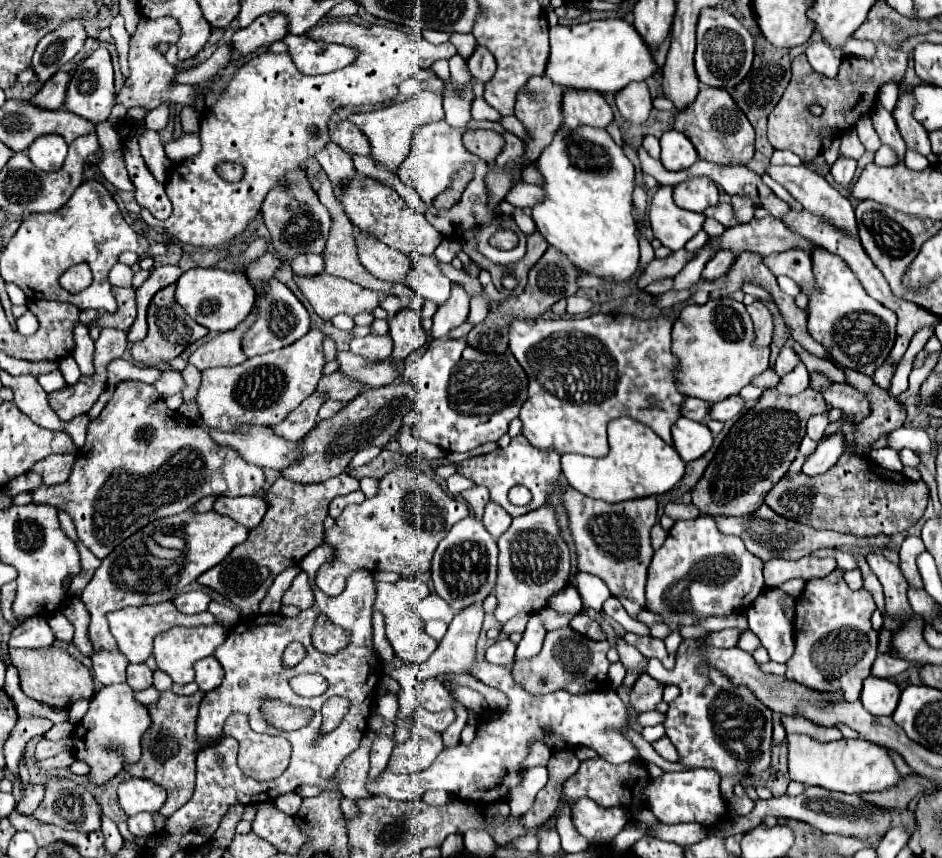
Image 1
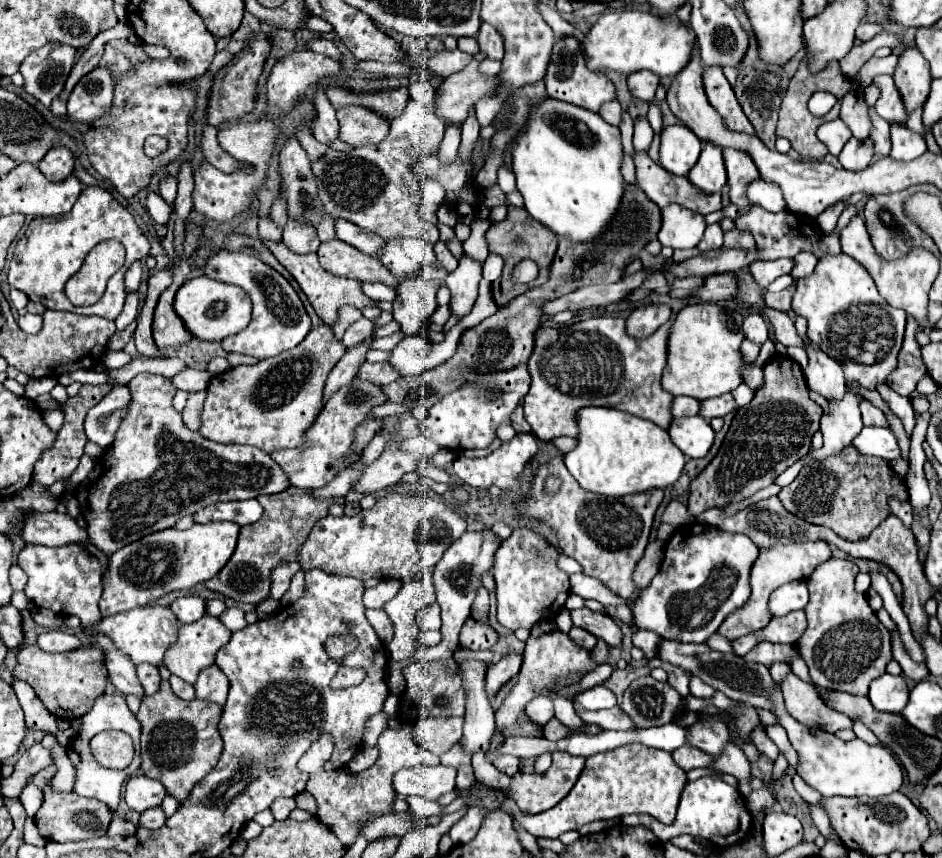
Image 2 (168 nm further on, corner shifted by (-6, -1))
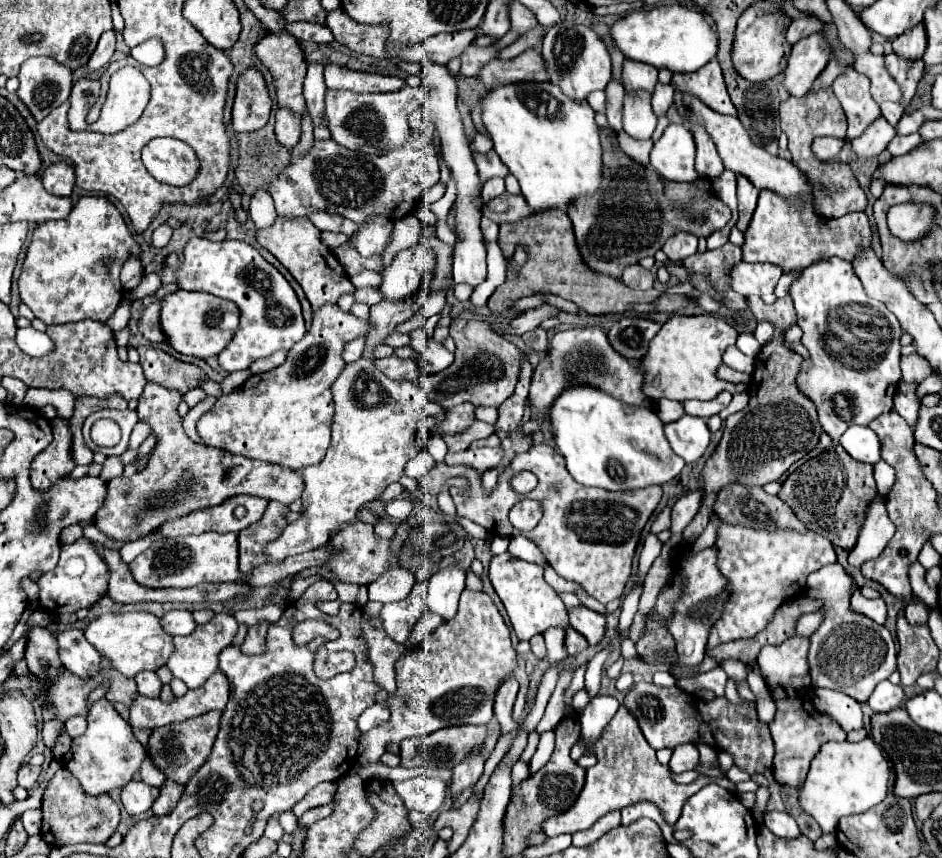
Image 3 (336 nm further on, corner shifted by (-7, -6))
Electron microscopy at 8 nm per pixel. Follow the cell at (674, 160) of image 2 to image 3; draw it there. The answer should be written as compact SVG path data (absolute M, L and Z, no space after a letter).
M669 124L663 136L655 142L651 150L651 166L667 180L675 180L675 182L697 180L699 176L695 172L695 140L693 140L691 130L683 124Z

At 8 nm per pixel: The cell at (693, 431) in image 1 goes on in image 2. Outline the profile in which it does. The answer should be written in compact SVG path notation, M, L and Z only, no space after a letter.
M700 415L672 419L668 433L676 447L690 459L704 457L714 443L714 431L710 423Z

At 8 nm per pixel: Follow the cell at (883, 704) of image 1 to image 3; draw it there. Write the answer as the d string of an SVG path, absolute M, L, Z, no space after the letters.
M885 680L885 682L879 682L879 684L877 684L877 688L875 688L875 692L871 694L871 698L869 698L867 704L869 704L871 710L875 710L875 712L889 712L889 710L899 708L901 702L903 702L903 698L905 698L903 688L891 684L889 680Z

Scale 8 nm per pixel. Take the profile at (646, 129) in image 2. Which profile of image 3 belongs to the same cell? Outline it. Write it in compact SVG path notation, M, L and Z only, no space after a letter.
M641 94L639 98L625 96L623 104L623 128L635 140L649 140L655 130L657 118L651 110L649 94Z

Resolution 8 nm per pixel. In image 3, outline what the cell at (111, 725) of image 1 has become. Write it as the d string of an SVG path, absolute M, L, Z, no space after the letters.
M107 698L93 702L87 716L87 730L83 736L73 740L69 754L63 758L63 766L81 782L83 790L91 796L109 794L115 788L123 788L139 772L145 760L145 750L141 742L129 730L129 722L119 716Z

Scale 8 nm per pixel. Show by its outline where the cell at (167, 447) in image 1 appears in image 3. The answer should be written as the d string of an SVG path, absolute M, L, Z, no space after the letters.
M147 382L137 404L139 420L149 424L157 436L147 466L131 478L113 478L107 482L105 502L95 514L95 526L111 540L133 542L151 534L161 524L191 514L191 510L205 510L219 506L235 494L251 494L283 504L295 502L295 492L301 494L303 482L295 478L295 470L267 464L253 458L241 458L219 448L197 444L187 438L181 428L177 406L183 400L177 390Z

